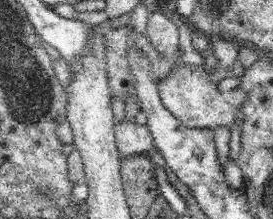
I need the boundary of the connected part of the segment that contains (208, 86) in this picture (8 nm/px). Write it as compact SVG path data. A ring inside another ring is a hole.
M178 64L171 73L159 82L159 95L163 106L172 112L176 119L190 129L211 129L229 127L236 123L242 126L244 112L242 107L246 103L246 93L238 86L230 91L220 91L219 83L210 81L210 73L204 70L204 64Z

